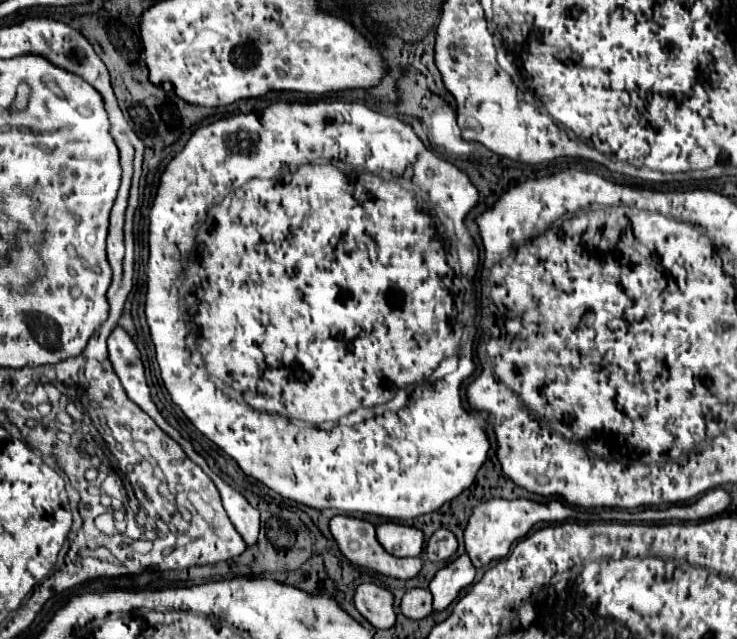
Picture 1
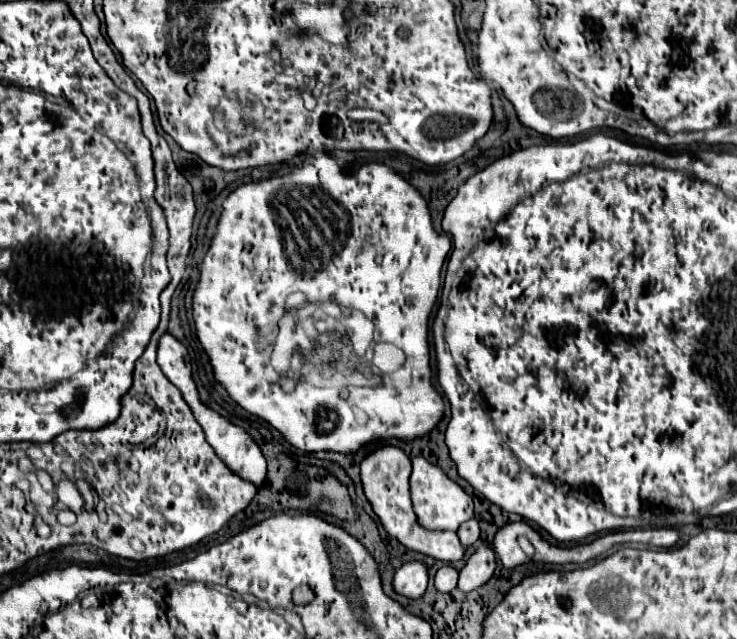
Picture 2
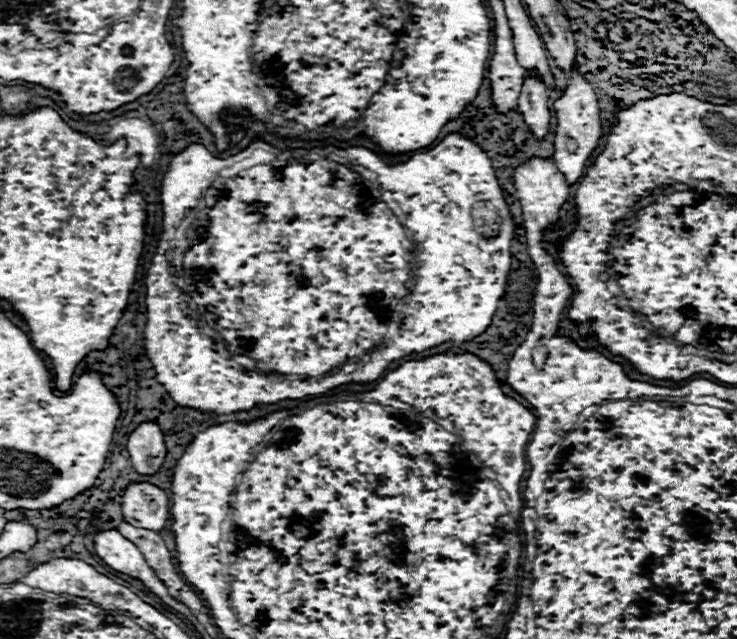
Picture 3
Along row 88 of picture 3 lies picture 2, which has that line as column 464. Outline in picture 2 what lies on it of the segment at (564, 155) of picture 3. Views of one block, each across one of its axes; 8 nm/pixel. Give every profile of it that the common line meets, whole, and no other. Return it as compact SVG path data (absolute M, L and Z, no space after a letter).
M482 544L466 562L466 566L460 570L458 588L462 592L472 592L480 586L484 586L496 568L496 556L494 550L488 544Z

